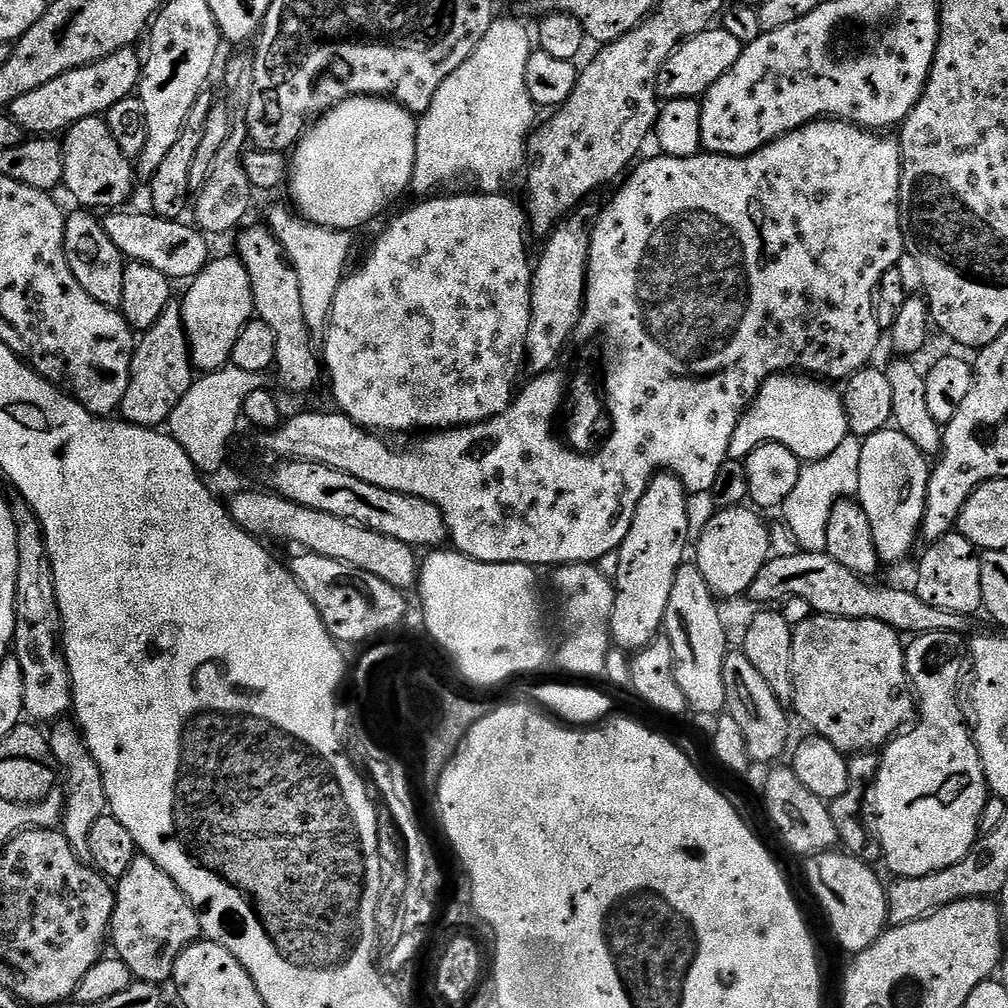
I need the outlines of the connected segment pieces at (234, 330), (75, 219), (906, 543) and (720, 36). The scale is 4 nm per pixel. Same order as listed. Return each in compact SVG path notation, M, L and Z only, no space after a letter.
M229 254L221 260L209 259L206 267L192 277L187 288L180 313L188 336L188 353L192 356L193 369L200 374L216 372L231 361L238 334L253 319L250 276L246 274L244 264L235 255Z
M88 210L69 211L64 222L64 253L70 266L70 274L78 278L78 286L94 298L94 302L102 302L102 306L119 309L122 302L122 286L126 258L110 242L110 234L106 234L103 219Z
M889 426L878 434L863 437L858 503L868 519L868 529L872 531L872 546L885 565L906 559L912 543L917 543L929 475L930 464L924 453L895 427Z
M723 26L709 27L707 32L700 32L696 36L684 41L680 47L675 48L666 58L662 70L658 70L656 79L656 95L661 101L691 100L703 97L704 93L738 62L742 45L734 34L730 34Z

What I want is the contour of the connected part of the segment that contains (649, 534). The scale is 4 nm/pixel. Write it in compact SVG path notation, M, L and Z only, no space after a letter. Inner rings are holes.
M657 474L649 480L646 492L634 510L634 522L618 549L620 561L614 575L614 610L610 614L610 640L627 654L635 654L657 639L664 627L666 602L674 586L676 571L685 563L684 535L688 532L688 504L680 481Z

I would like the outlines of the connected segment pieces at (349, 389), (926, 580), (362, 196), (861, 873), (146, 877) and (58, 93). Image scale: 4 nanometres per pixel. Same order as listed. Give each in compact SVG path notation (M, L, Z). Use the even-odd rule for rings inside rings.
M475 194L476 196L440 196L424 198L421 204L408 208L380 237L368 252L364 265L357 272L349 271L334 294L328 315L328 327L322 333L322 368L326 380L332 383L335 407L349 416L360 428L377 434L388 432L420 432L451 430L484 420L493 420L511 406L518 392L520 368L525 367L524 343L530 322L530 290L532 289L533 261L528 261L528 236L530 225L526 212L505 194Z
M959 534L943 536L941 540L929 543L920 560L920 569L916 572L914 591L922 602L931 608L943 612L952 612L955 616L972 618L983 609L982 580L977 549L971 542Z
M352 97L325 112L301 136L290 156L295 211L318 226L343 232L357 230L382 215L404 191L409 191L416 161L417 123L417 117L400 104L379 97Z
M840 850L819 852L816 856L807 857L803 864L804 880L808 883L817 906L824 911L824 916L828 919L828 928L832 931L837 946L849 954L855 954L870 947L886 930L886 888L883 883L880 885L875 870L870 865L863 864L855 855L845 854Z
M140 854L126 874L115 881L116 905L110 925L110 948L115 959L127 966L133 981L167 985L172 979L176 959L190 943L184 915L190 908L177 886L148 856Z
M135 47L123 48L90 66L58 74L54 82L14 98L10 105L10 115L18 122L20 129L36 138L52 138L63 134L74 122L91 116L104 116L115 104L137 91L142 75L142 56ZM57 132L57 133L56 133Z

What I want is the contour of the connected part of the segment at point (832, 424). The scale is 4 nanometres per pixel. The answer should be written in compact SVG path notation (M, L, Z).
M804 374L770 377L758 390L752 405L740 416L738 426L734 426L728 459L743 462L763 444L786 446L786 450L790 450L801 462L821 460L834 454L850 433L841 393L832 388L835 387Z

